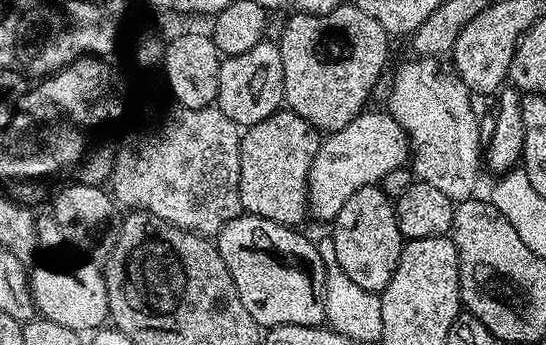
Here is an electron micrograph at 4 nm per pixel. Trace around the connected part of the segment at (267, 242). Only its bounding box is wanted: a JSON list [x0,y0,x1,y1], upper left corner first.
[214,212,326,328]

